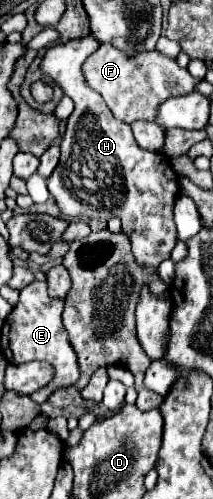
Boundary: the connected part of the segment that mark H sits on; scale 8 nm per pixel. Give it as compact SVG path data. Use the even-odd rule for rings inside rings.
M87 37L87 39L77 39L71 43L57 43L43 57L41 69L45 71L45 75L51 77L55 83L59 83L65 95L69 95L75 101L75 111L67 121L67 131L61 141L61 159L55 171L51 173L51 177L47 179L47 187L49 187L49 193L57 199L63 215L97 217L97 219L109 219L111 215L119 217L123 221L123 231L131 239L133 255L137 263L157 267L163 259L171 255L171 249L175 247L175 241L177 241L177 229L173 223L173 205L179 193L177 175L165 155L149 153L141 149L135 143L131 127L127 123L117 121L107 109L107 105L103 103L103 97L91 91L87 83L83 83L81 65L91 53L97 51L97 47L99 47L99 41L93 37Z

